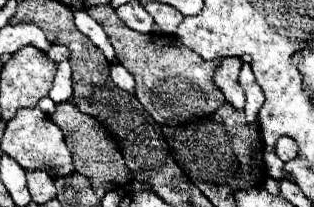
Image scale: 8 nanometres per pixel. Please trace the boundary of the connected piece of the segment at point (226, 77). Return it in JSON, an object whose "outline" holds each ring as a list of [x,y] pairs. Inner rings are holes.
{"outline":[[[226,57],[222,61],[222,65],[218,67],[214,79],[216,79],[216,85],[222,89],[224,97],[228,103],[232,103],[236,109],[242,109],[244,107],[244,91],[238,83],[238,73],[240,73],[240,59],[238,57]]]}

